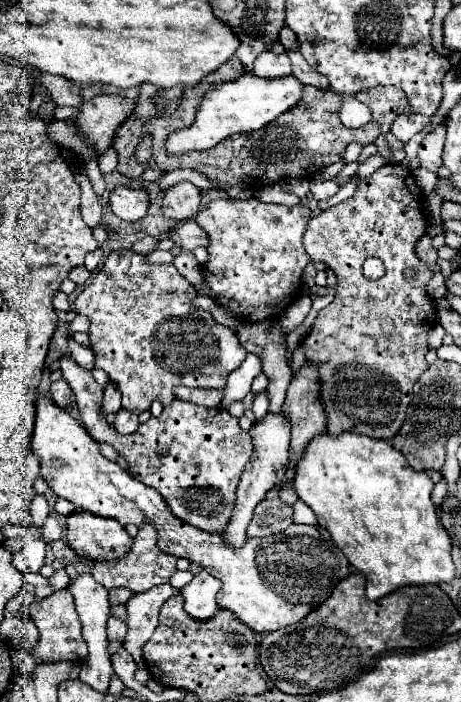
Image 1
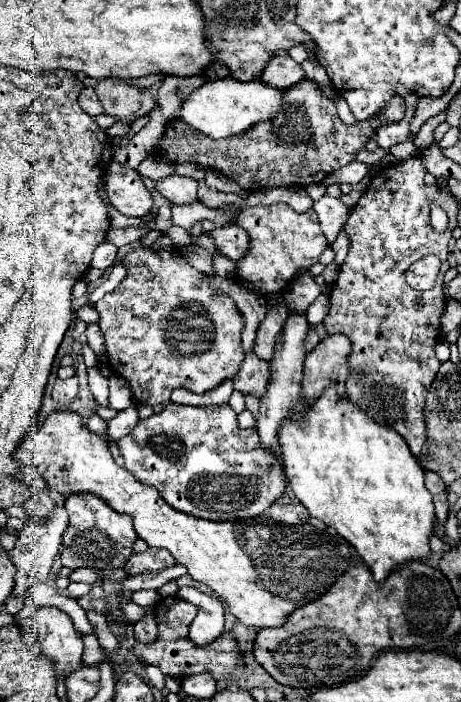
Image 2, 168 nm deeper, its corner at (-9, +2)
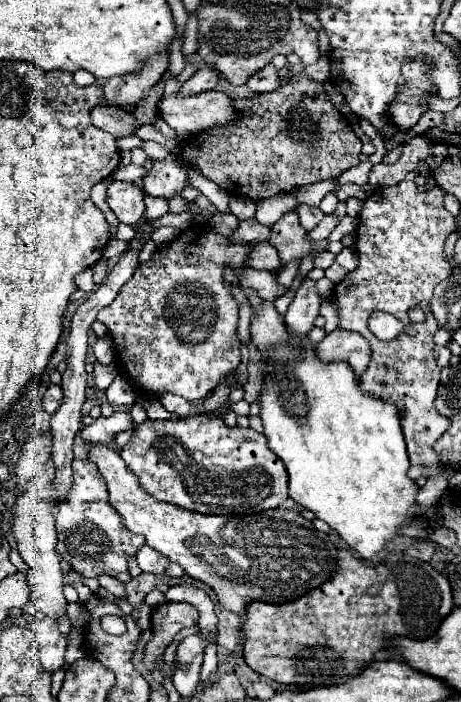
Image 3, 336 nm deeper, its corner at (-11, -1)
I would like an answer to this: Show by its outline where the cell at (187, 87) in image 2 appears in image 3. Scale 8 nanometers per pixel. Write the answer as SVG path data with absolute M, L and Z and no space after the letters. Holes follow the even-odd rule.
M203 68L181 86L179 94L193 96L193 94L201 94L201 92L207 92L207 90L215 90L217 80L219 80L219 72L215 68Z

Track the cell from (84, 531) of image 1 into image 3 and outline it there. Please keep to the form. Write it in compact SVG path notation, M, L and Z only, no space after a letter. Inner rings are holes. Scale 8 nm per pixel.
M73 460L73 484L67 496L59 502L59 512L57 512L57 552L63 556L63 560L79 574L85 578L99 578L101 574L113 576L119 582L129 582L129 570L127 570L127 560L139 552L139 548L145 544L145 538L141 534L131 534L122 524L121 517L116 510L111 508L107 500L107 488L103 482L103 476L99 474L97 466L87 460Z

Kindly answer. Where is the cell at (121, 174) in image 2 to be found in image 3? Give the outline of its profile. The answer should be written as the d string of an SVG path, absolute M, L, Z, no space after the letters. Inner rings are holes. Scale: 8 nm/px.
M111 180L107 186L107 204L115 212L115 216L129 226L135 226L145 212L145 194L133 182Z

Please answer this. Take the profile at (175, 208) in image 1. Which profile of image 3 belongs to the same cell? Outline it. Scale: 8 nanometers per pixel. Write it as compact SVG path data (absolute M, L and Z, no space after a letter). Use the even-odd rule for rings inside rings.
M175 156L155 160L151 170L143 176L143 192L157 198L171 198L185 186L187 168Z

